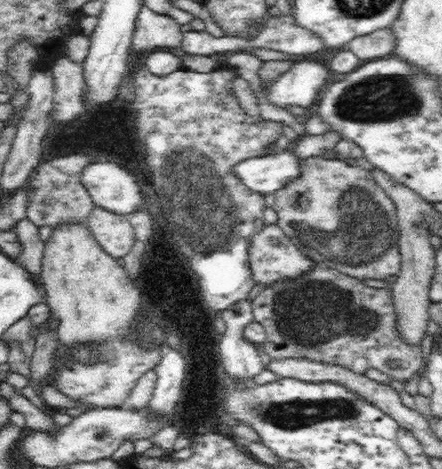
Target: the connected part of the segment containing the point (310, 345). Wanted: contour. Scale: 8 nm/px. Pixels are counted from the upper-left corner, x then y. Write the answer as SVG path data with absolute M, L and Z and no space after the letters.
M315 264L307 275L297 279L277 280L266 287L252 301L255 322L265 328L266 338L259 345L271 359L305 358L316 362L335 364L364 374L369 367L378 369L395 380L411 381L421 369L421 344L411 346L399 338L396 331L395 304L390 289L373 289L355 278L335 269Z

